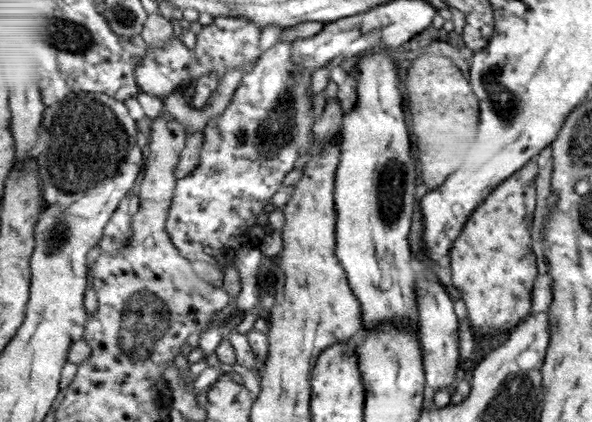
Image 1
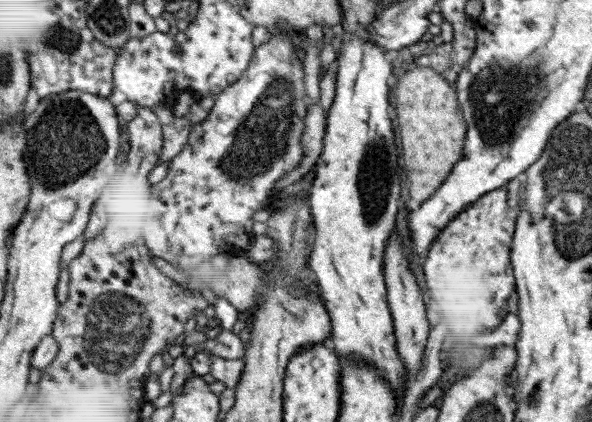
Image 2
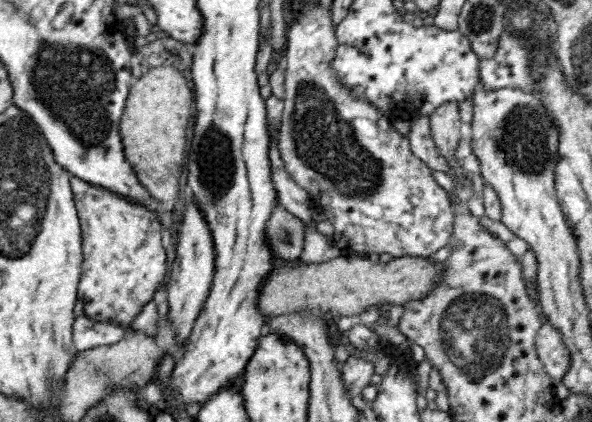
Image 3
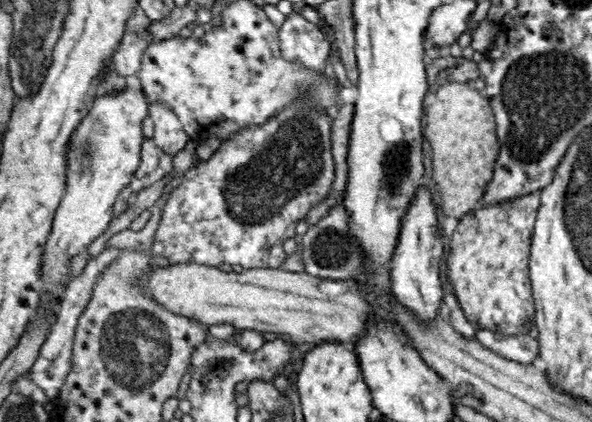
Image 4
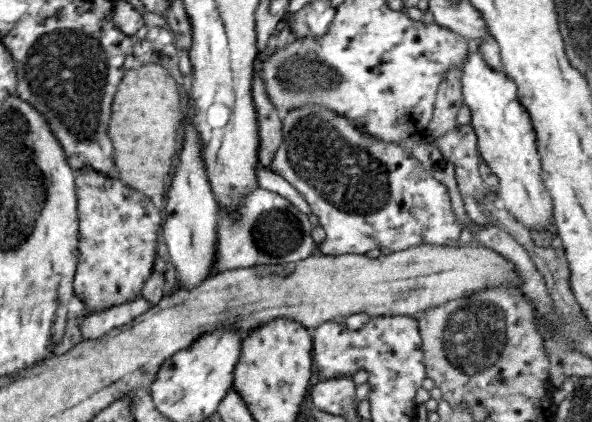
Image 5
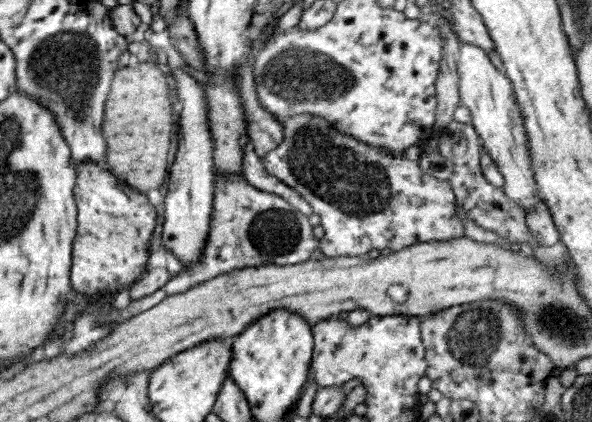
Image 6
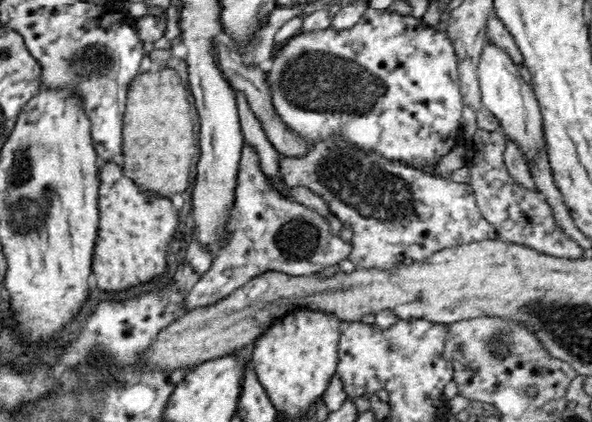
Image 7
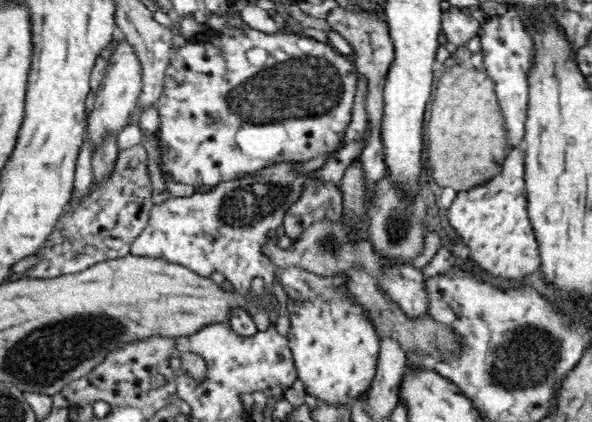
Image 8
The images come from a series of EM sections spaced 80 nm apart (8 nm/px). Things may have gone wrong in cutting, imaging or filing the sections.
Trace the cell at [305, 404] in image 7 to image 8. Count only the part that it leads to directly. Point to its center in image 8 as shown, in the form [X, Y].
[337, 349]

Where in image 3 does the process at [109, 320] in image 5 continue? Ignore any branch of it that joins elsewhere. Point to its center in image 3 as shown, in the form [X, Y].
[87, 333]

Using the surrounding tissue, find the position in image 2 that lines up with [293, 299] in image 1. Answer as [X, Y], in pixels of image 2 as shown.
[267, 308]

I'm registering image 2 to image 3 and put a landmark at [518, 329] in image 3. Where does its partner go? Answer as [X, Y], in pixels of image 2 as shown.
[73, 329]

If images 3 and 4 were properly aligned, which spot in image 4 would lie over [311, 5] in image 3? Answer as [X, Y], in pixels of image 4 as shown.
[303, 20]

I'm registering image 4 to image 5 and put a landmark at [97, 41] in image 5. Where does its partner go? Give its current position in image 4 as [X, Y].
[516, 59]

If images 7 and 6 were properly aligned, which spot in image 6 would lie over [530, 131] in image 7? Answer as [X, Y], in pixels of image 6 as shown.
[505, 124]

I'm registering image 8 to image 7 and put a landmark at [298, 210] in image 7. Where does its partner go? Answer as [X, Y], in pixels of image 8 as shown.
[325, 216]

